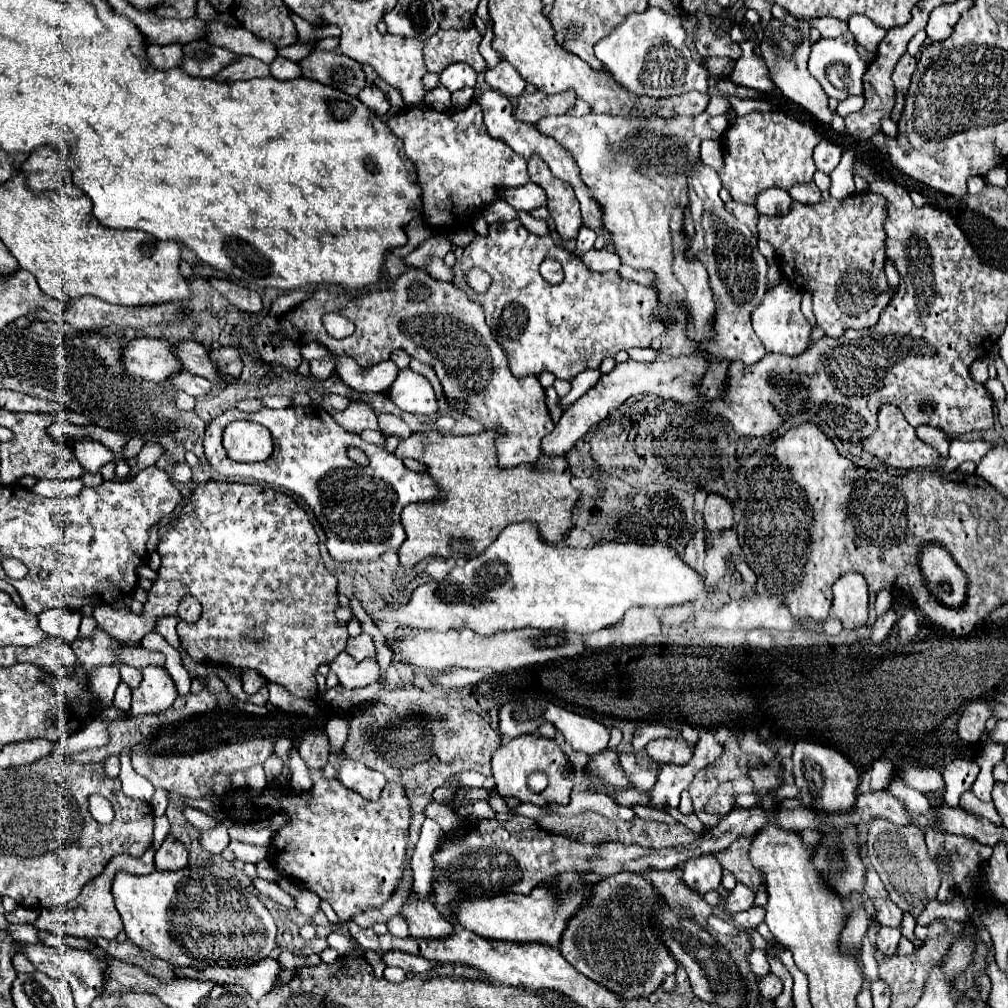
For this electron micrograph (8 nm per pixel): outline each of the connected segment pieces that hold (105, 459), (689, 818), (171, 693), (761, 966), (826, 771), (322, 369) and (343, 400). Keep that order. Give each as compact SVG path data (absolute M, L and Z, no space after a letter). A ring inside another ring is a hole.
M73 439L73 455L89 473L99 473L103 465L115 461L115 453L97 439Z
M673 809L673 811L669 811L669 815L671 815L673 819L677 819L681 825L685 825L687 829L691 829L693 833L701 833L701 829L703 829L703 823L695 817L695 813L683 815L679 809Z
M149 665L143 669L143 681L137 689L133 689L131 715L141 713L161 713L173 705L177 699L175 683L163 667Z
M753 950L749 956L749 963L751 965L752 971L757 976L761 977L768 974L768 961L763 951Z
M799 739L793 751L793 775L795 785L801 789L801 801L809 807L827 813L843 813L855 805L855 789L859 783L859 773L853 763L833 747L825 747L815 741Z
M331 357L311 361L311 373L319 379L329 379L335 373L335 361Z
M325 395L323 401L321 401L321 407L327 409L327 411L345 411L349 403L351 401L347 397L341 397L341 395Z

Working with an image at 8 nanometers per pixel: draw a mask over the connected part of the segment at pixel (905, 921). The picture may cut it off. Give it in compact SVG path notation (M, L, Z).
M904 912L904 916L901 922L901 931L903 937L907 938L913 945L915 945L915 949L921 949L923 947L923 941L921 939L917 939L914 935L914 929L916 927L916 922L914 917L907 912Z

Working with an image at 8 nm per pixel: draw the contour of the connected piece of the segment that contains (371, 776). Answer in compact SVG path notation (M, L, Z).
M341 755L341 765L339 765L339 779L347 789L355 789L359 795L363 795L369 801L377 801L383 787L385 787L385 777L379 771L373 771L365 767L359 761L349 761L347 755Z

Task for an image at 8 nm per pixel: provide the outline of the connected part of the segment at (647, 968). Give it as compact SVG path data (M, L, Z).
M617 873L599 885L593 885L591 901L569 921L561 955L585 977L607 987L623 999L639 999L651 995L661 981L675 973L677 961L667 953L665 945L653 933L651 917L657 895L651 883L639 873Z

